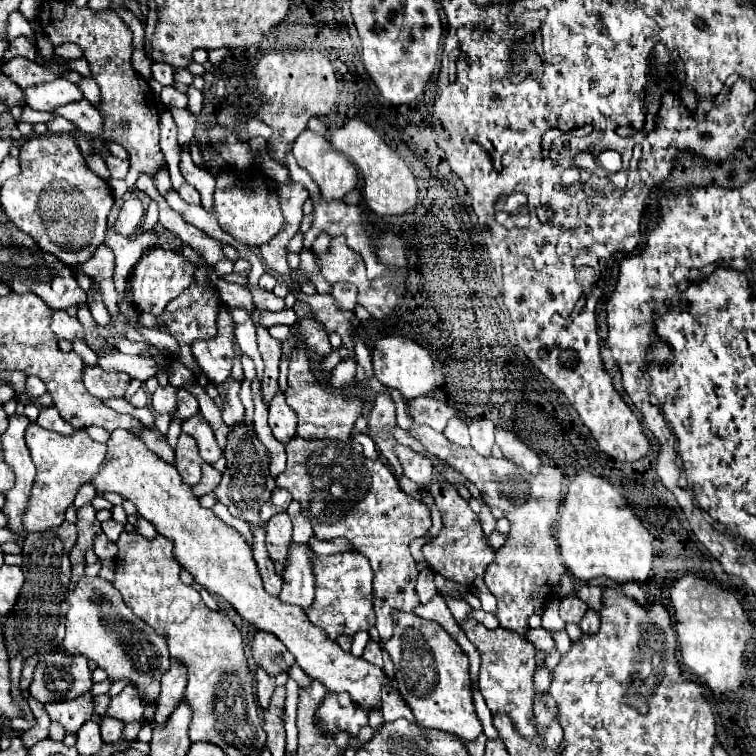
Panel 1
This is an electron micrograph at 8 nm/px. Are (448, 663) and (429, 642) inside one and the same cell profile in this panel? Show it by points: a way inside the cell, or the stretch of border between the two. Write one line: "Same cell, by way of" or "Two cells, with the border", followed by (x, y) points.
Same cell, by way of (441, 651)

